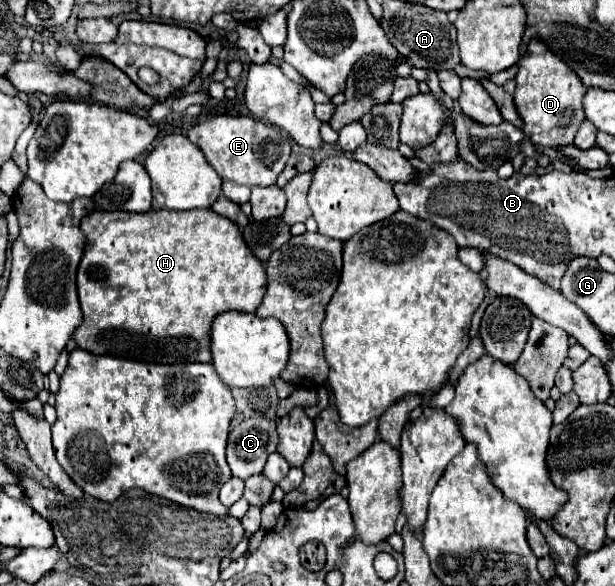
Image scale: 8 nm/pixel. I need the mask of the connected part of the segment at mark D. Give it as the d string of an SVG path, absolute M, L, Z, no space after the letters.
M532 38L528 44L526 56L520 60L520 70L516 74L516 92L514 102L520 118L524 120L524 132L538 146L560 146L572 144L574 136L584 120L582 98L586 86L578 80L576 72L564 62L558 60L538 38Z

